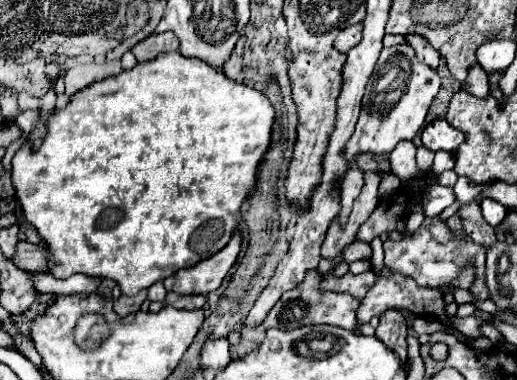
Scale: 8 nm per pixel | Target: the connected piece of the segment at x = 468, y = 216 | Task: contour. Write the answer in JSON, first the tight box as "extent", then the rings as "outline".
{"extent":[460,199,498,249],"outline":[[[478,199],[466,203],[460,207],[460,217],[464,221],[464,231],[468,233],[470,239],[474,239],[478,245],[484,245],[486,249],[492,247],[498,239],[496,239],[496,231],[492,225],[488,225],[480,213],[480,205]]]}

